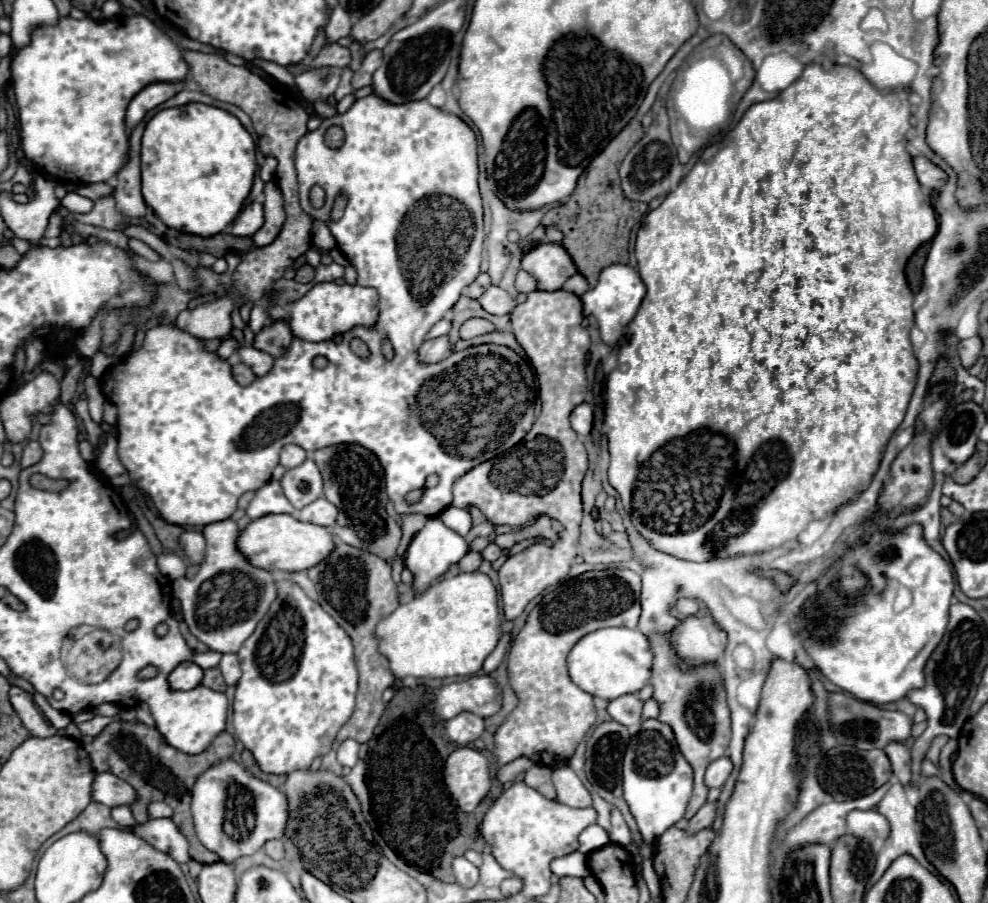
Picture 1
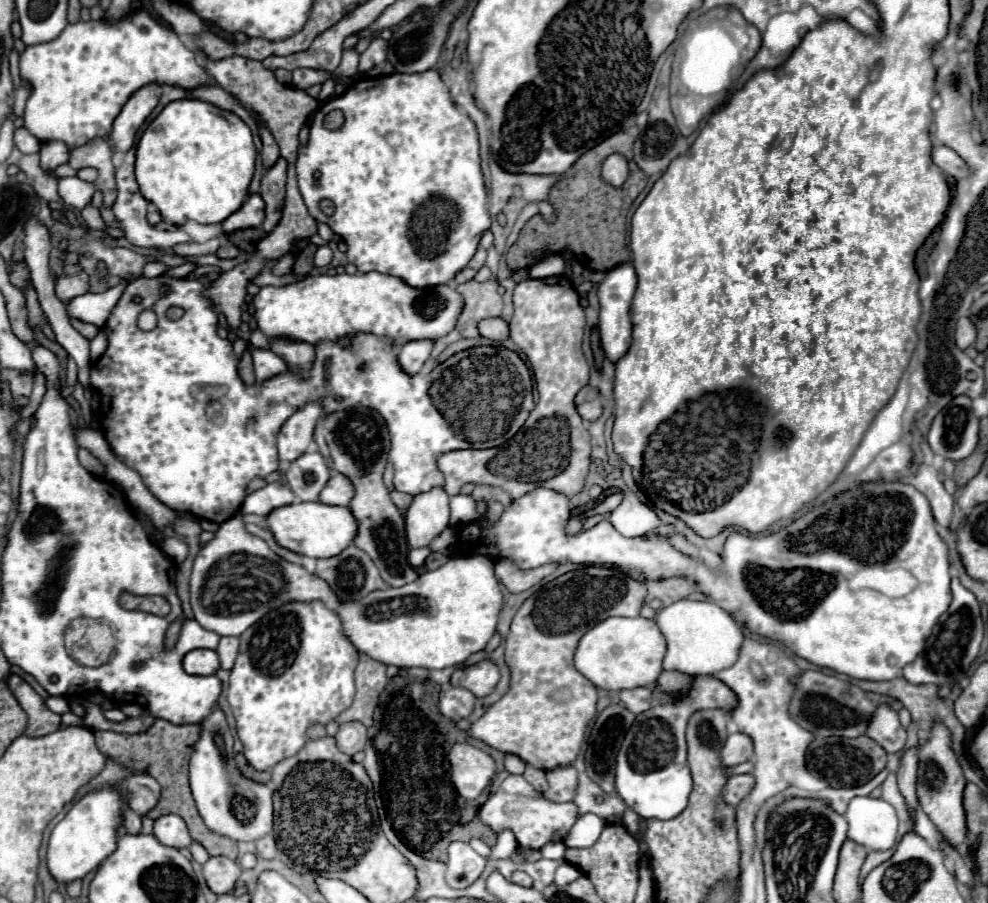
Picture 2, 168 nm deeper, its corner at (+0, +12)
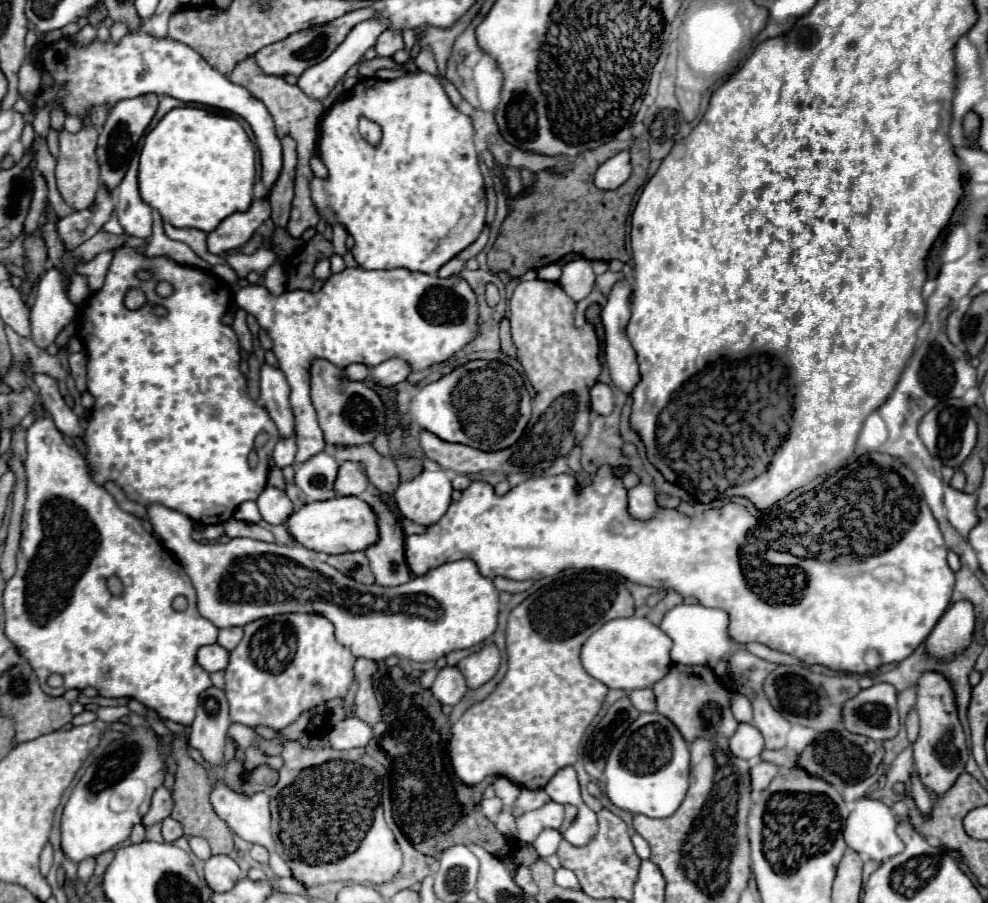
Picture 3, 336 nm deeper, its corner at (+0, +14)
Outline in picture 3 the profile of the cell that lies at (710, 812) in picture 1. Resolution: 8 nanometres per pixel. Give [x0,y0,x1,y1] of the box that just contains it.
[750,762,778,792]

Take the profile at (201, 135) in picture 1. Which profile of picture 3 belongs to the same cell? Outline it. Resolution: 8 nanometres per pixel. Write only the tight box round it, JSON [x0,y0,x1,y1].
[138,106,256,232]

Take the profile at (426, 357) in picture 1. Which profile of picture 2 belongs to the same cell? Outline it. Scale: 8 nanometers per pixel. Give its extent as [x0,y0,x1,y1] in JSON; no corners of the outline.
[398,340,434,374]

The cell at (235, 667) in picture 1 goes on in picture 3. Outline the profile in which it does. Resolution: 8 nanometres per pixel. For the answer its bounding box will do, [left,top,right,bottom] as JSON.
[218,626,242,650]

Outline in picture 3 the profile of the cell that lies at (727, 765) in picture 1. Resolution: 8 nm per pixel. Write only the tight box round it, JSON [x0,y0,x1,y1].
[730,724,764,760]

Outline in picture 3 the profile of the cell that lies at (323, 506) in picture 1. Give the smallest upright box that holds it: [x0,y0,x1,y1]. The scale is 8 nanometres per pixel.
[336,462,370,496]

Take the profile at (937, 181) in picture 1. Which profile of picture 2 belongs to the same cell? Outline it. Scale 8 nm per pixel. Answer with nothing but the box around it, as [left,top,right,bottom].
[932,146,966,178]

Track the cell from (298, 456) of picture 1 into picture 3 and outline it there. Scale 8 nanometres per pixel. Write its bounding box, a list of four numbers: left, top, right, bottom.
[272,436,296,468]

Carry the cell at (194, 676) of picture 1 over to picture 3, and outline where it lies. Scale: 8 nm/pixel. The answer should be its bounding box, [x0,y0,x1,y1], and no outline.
[196,644,228,672]

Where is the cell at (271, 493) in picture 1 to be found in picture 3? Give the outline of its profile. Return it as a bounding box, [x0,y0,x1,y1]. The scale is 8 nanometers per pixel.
[256,486,294,524]

